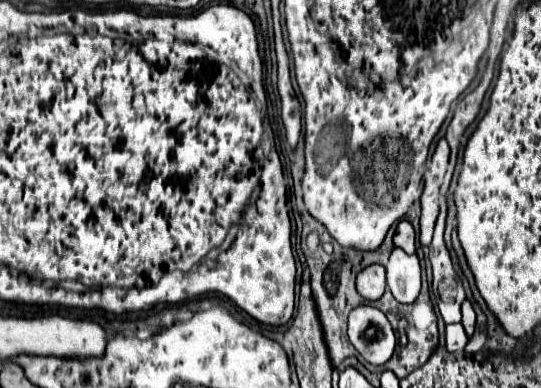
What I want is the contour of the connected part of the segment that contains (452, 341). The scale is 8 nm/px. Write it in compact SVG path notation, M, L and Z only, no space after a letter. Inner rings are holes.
M453 323L445 327L445 337L447 337L447 349L449 351L461 351L467 345L467 333L461 323Z

